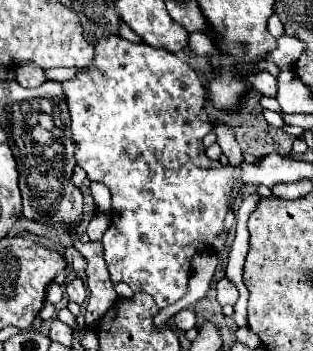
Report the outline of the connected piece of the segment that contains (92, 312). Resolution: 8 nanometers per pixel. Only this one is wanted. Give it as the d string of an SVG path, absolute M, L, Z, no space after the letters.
M79 242L73 244L87 260L86 284L90 291L87 311L85 314L85 325L96 328L97 320L112 308L118 295L113 282L109 278L109 270L103 260L103 248L101 242Z

